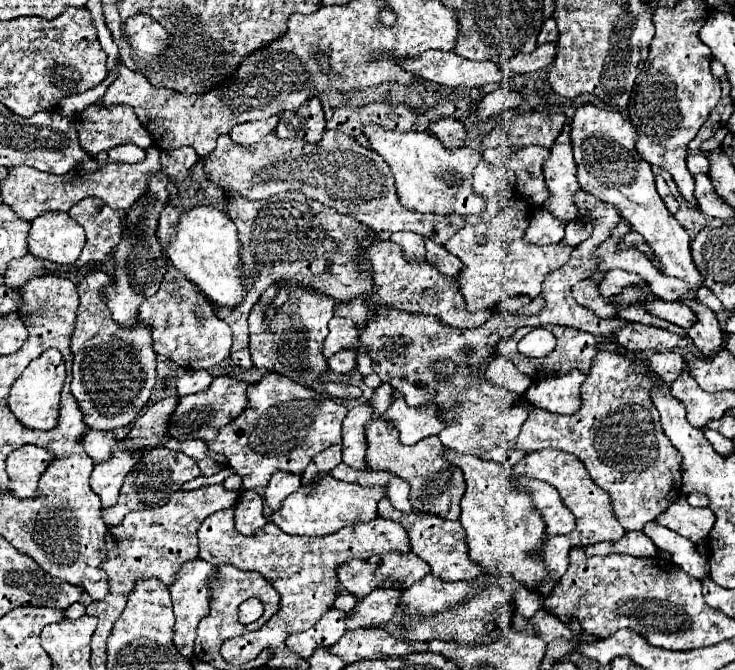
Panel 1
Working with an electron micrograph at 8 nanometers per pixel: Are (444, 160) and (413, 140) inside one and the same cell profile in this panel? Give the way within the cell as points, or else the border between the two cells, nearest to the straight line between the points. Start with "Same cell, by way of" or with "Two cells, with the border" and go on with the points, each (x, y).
Same cell, by way of (444, 159)

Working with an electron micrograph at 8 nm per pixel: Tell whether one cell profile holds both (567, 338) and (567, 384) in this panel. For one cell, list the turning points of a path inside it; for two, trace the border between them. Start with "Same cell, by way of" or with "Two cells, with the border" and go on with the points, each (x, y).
Two cells, with the border (534, 381), (550, 377), (561, 377), (573, 370), (581, 371), (587, 376)

